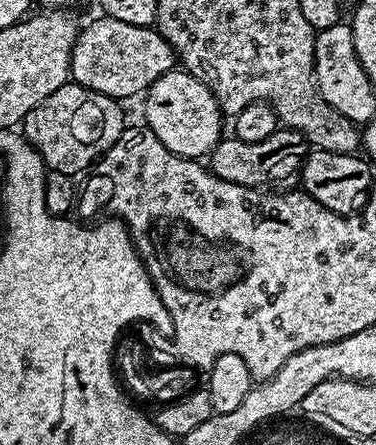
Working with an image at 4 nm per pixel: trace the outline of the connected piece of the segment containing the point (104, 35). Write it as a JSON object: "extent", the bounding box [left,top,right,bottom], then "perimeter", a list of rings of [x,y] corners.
{"extent":[70,16,176,100],"perimeter":[[[98,16],[95,22],[90,22],[78,31],[78,38],[72,48],[70,57],[70,77],[84,88],[100,92],[104,96],[115,100],[130,98],[133,94],[141,95],[149,90],[150,86],[160,76],[164,76],[169,70],[175,69],[176,55],[174,49],[164,40],[164,36],[154,26],[137,26],[136,24],[124,24],[124,20]]]}

